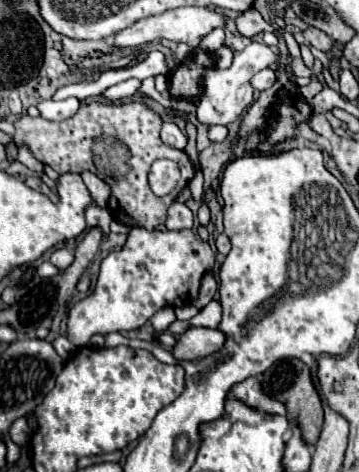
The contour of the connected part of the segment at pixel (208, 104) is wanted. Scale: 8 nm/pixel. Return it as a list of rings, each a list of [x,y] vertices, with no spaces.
[[[251,42],[243,52],[235,56],[231,68],[213,70],[213,72],[207,70],[203,78],[203,98],[201,98],[201,104],[197,106],[197,118],[203,124],[229,124],[237,120],[247,108],[247,104],[253,102],[253,90],[249,84],[251,76],[263,68],[269,68],[275,62],[277,62],[277,54],[273,48],[269,48],[267,44]]]

